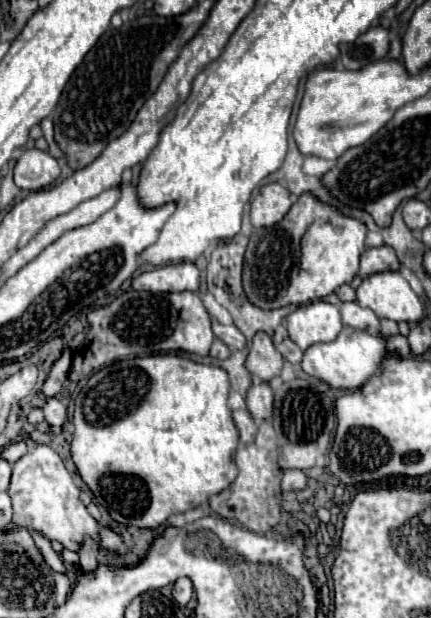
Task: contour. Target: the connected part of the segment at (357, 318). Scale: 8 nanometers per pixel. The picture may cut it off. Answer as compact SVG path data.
M344 302L340 314L344 324L350 324L352 328L368 330L370 334L380 334L380 320L370 308L362 308L358 302Z

